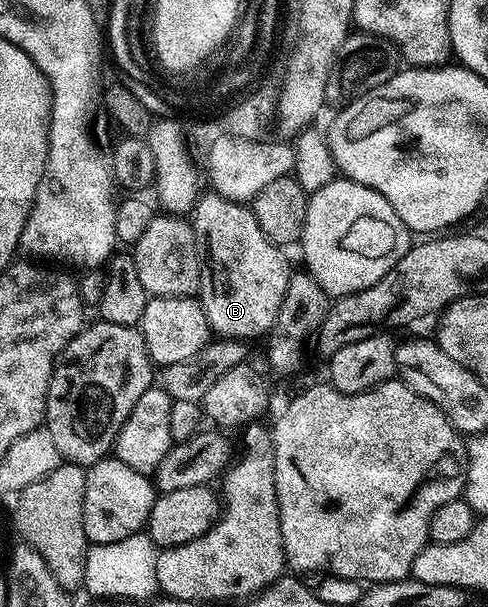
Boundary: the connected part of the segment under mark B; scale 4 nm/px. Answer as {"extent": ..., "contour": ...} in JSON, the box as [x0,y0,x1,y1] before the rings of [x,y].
{"extent":[189,190,291,342],"contour":[[[213,190],[207,193],[207,196],[206,193],[199,195],[189,217],[202,262],[200,303],[204,314],[211,329],[219,337],[247,342],[253,341],[253,336],[265,337],[278,320],[280,302],[284,302],[284,290],[288,290],[291,265],[286,265],[286,260],[282,257],[283,249],[273,244],[264,234],[264,230],[260,230],[260,222],[256,222],[253,207],[218,196]]]}

